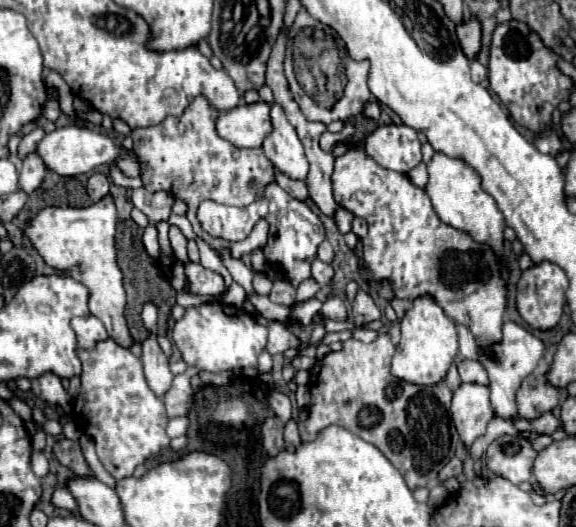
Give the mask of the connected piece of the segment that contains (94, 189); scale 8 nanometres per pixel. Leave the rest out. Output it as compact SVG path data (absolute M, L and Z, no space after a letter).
M91 174L87 182L87 194L93 202L99 202L109 192L109 180L105 174Z

